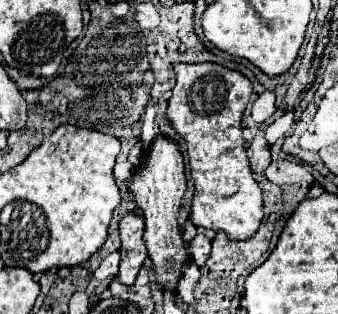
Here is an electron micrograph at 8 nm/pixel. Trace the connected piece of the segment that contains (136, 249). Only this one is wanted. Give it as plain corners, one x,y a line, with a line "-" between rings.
125,214
119,222
121,232
121,266
119,266
119,280
125,284
133,284
139,268
147,258
147,248
143,242
143,214

